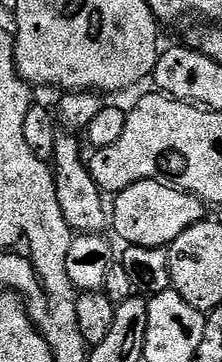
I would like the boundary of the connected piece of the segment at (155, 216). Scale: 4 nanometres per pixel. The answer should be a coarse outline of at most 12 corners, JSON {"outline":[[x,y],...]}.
{"outline":[[159,179],[114,199],[132,247],[166,248],[204,222],[202,199]]}

